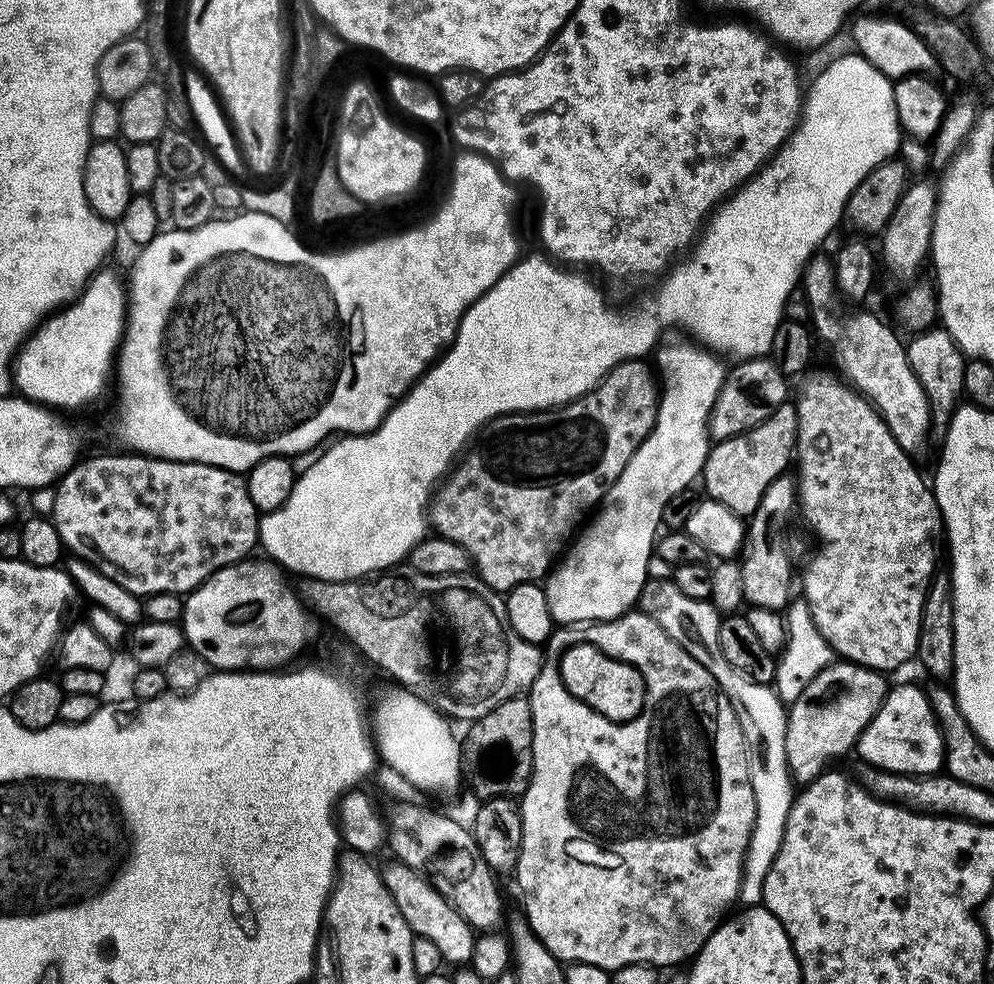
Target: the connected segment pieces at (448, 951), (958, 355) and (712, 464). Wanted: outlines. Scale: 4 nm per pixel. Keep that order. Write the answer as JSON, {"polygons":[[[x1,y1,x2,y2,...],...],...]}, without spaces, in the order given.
{"polygons":[[[391,863,383,865,382,868,384,885,386,890,390,890,402,918,406,918,406,922,410,926,410,930,416,936,434,942,434,946,438,946,441,961,445,965,467,965,474,954,477,939,474,930,459,916,454,910,454,906,450,906,450,902,446,902,446,898,442,898,440,891,425,876,421,876,420,873,405,864]],[[928,328,920,332,911,341,907,341,908,361,922,382,922,390,926,390,928,404,932,407,932,432,943,434,948,430,948,424,953,414,962,403,964,396,964,365,966,357,963,350,954,342,952,335,943,328]],[[789,402,778,406,766,422,743,432,741,436,715,441,709,447,708,457,704,463,702,484,707,499,722,502,734,514,742,518,751,517,756,507,762,502,770,482,785,475,794,460,796,435,798,434,798,414,795,403]]]}

